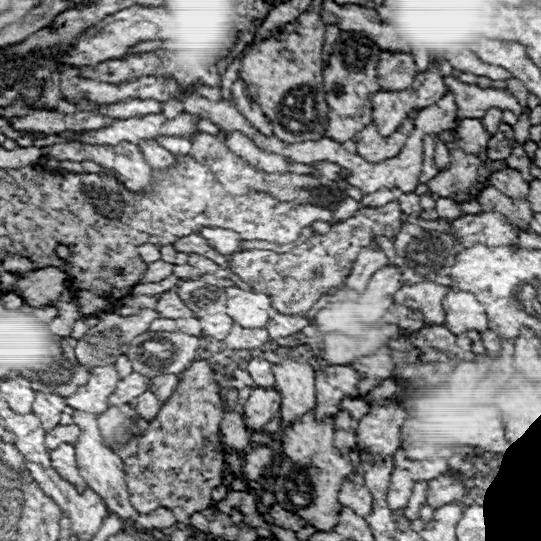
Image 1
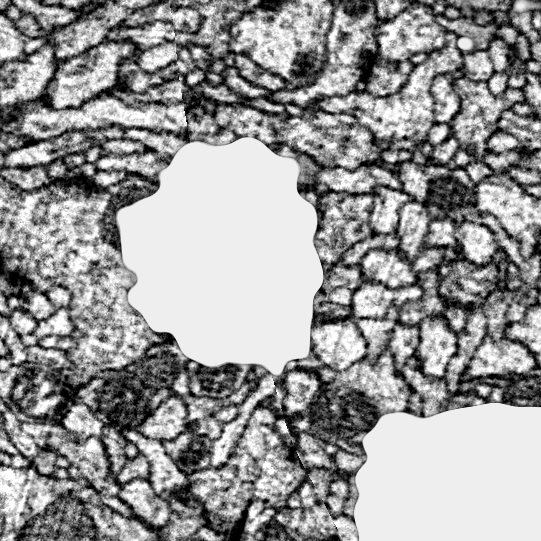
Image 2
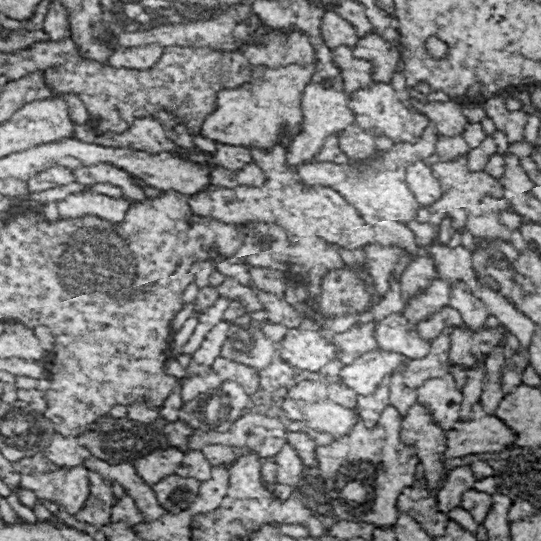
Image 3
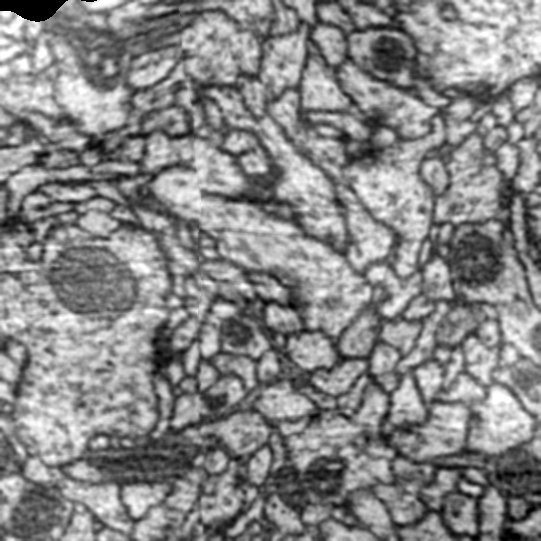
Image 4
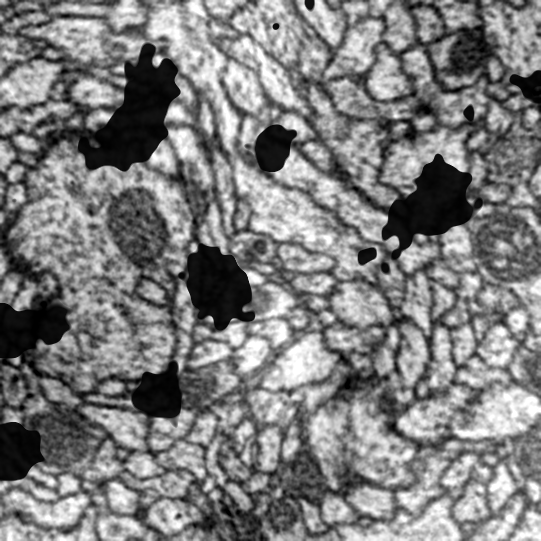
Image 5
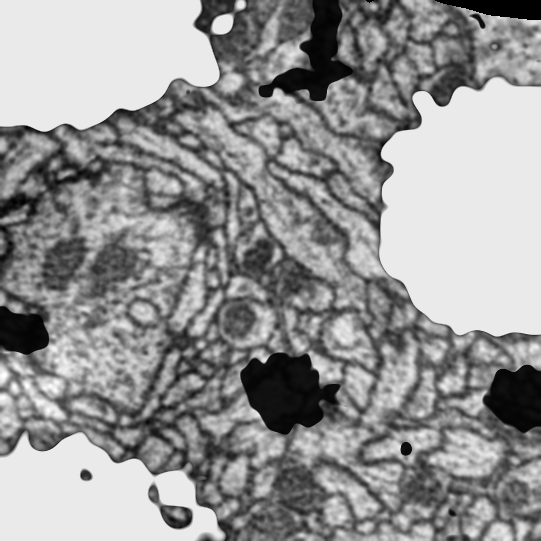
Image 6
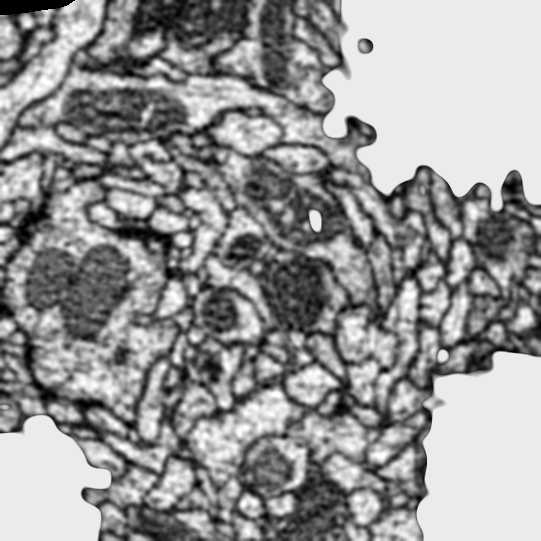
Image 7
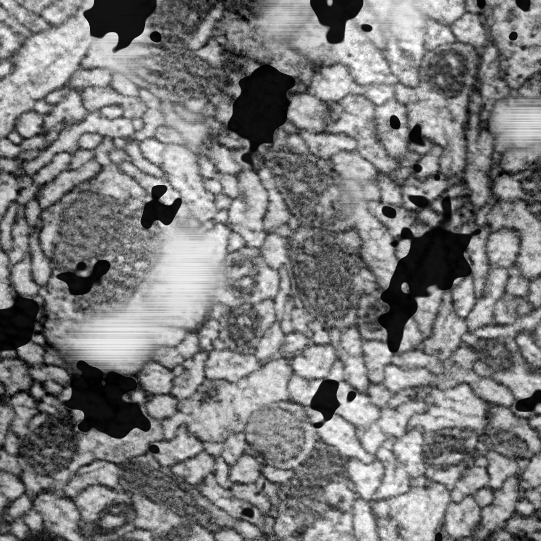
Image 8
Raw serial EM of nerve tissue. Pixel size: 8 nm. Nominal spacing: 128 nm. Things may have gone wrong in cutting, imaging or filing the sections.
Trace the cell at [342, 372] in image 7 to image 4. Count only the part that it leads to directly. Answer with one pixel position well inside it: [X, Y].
[285, 320]

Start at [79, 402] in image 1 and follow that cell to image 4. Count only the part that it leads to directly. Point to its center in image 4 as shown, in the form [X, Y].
[138, 497]

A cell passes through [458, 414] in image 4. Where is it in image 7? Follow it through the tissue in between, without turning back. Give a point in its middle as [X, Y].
[393, 439]

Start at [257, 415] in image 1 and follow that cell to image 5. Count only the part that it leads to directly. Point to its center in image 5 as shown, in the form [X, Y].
[270, 442]

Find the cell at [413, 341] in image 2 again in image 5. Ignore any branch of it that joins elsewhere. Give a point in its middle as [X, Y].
[418, 299]

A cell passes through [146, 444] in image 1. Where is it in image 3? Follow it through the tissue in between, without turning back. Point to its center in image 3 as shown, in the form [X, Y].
[249, 506]

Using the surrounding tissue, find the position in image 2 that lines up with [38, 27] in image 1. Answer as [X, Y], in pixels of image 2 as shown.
[60, 47]

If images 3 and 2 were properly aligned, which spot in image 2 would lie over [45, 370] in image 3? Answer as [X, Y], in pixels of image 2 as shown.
[57, 332]

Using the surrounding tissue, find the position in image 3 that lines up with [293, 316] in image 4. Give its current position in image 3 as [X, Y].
[302, 311]

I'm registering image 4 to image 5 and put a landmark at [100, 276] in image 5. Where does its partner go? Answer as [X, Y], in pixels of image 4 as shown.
[65, 335]

